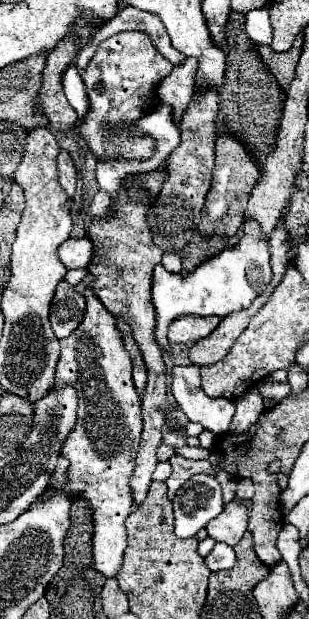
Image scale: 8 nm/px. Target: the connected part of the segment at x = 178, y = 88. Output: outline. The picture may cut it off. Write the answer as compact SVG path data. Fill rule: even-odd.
M185 59L157 87L159 89L157 95L159 95L161 103L165 103L165 105L171 107L173 123L177 127L181 125L181 115L185 113L187 105L191 103L191 95L193 95L193 89L191 87L195 87L195 71L197 71L195 59Z

